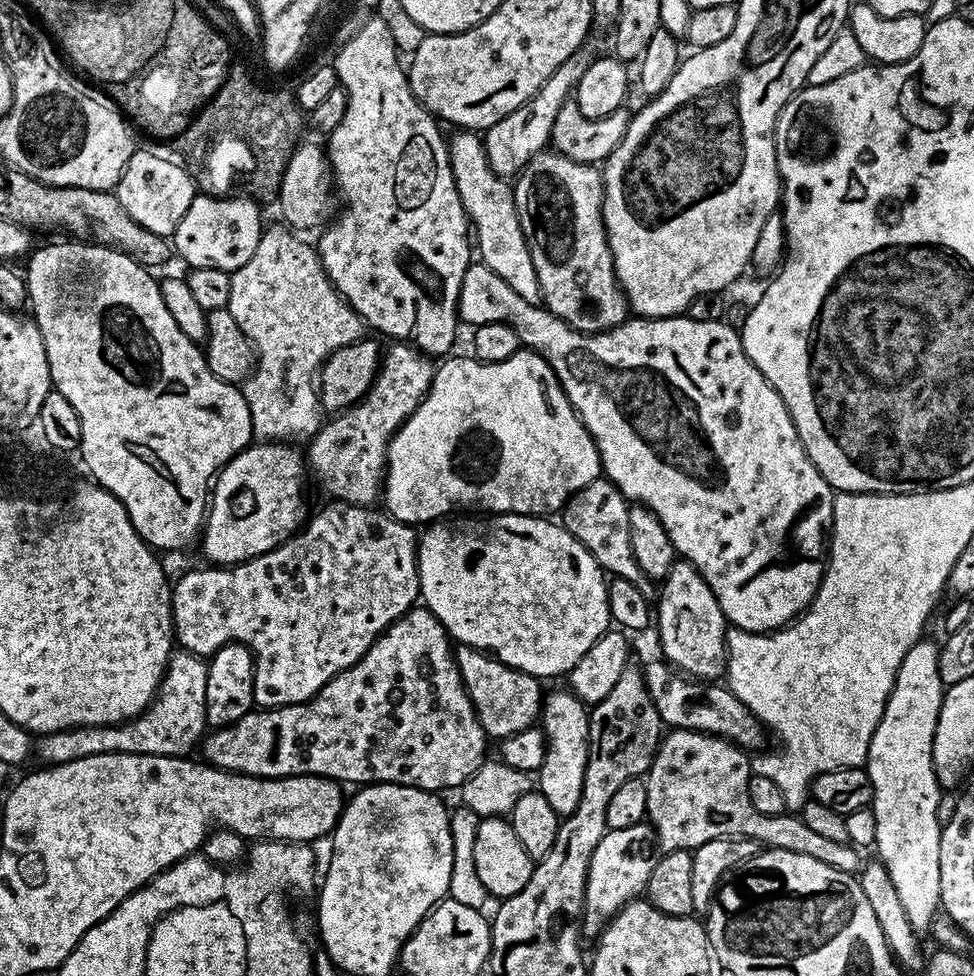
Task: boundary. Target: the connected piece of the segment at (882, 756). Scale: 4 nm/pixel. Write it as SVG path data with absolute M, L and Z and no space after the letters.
M921 638L913 644L912 649L906 654L906 658L902 658L902 666L896 675L896 681L892 687L892 693L888 695L888 701L884 707L882 718L878 722L878 726L874 730L874 738L870 738L870 750L866 761L866 771L870 782L872 783L872 802L871 810L874 818L878 822L878 834L876 835L876 843L874 845L875 855L884 863L886 870L890 874L890 882L894 882L895 888L898 890L898 899L902 901L902 907L906 910L906 918L910 918L910 926L914 926L917 934L924 934L931 929L934 921L937 919L940 907L940 830L942 827L942 816L936 811L940 808L940 795L942 789L936 771L934 770L934 758L932 757L932 747L934 746L934 726L938 726L938 714L940 707L944 701L944 693L946 686L942 682L942 678L938 674L938 658L940 657L939 647L934 643L931 644L928 638Z

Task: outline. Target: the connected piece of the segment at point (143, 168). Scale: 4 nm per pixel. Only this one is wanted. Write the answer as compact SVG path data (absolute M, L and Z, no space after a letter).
M136 150L124 168L114 193L126 214L134 218L138 226L165 238L171 237L190 204L198 195L192 173L183 163L175 164L156 152Z

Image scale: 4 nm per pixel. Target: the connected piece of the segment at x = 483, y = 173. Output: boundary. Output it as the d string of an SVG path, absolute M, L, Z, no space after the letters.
M456 130L453 133L447 141L448 157L458 198L474 233L475 247L476 244L480 247L479 259L487 268L494 270L494 274L498 274L498 278L502 278L502 282L506 282L510 290L515 290L521 298L526 298L526 302L539 305L540 283L534 270L534 262L530 258L528 243L522 234L513 185L492 169L486 158L484 141L475 131Z

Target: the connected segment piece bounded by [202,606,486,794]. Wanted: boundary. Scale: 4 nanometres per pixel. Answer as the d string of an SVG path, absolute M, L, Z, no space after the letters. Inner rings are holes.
M414 606L405 616L399 616L385 632L376 637L357 664L353 664L345 672L338 673L334 679L326 682L322 690L311 700L307 700L305 704L287 704L285 708L247 712L241 720L228 725L227 728L209 731L203 737L202 749L204 748L203 759L212 767L225 768L227 772L242 772L246 776L324 776L328 780L343 782L345 785L363 786L373 782L401 784L440 794L443 793L443 788L459 789L480 769L480 765L486 760L484 743L486 743L484 727L480 725L468 692L464 689L464 680L460 676L460 667L456 664L454 644L448 631L444 629L442 622L438 622L438 618L434 618L434 614L428 608Z

